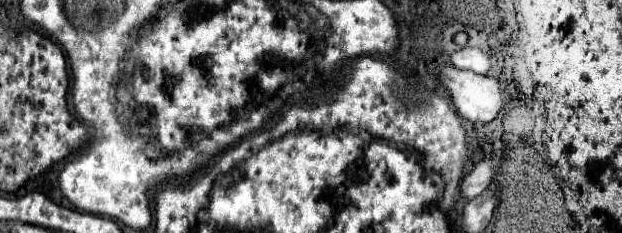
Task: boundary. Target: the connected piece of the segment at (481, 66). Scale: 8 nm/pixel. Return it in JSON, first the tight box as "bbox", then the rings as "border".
{"bbox":[451,48,491,74],"border":[[[461,48],[459,52],[455,52],[451,56],[451,62],[455,68],[461,68],[461,70],[471,70],[475,74],[487,74],[489,68],[491,68],[491,60],[489,56],[479,50],[479,48]]]}

